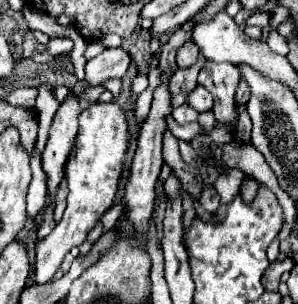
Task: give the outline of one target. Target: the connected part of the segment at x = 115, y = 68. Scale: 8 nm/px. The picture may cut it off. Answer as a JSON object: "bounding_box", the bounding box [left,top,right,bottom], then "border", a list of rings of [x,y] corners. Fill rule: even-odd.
{"bounding_box":[84,49,132,85],"border":[[[104,49],[98,57],[90,59],[86,63],[86,77],[84,81],[92,85],[102,85],[108,79],[122,79],[128,65],[132,61],[132,55],[124,49]]]}

